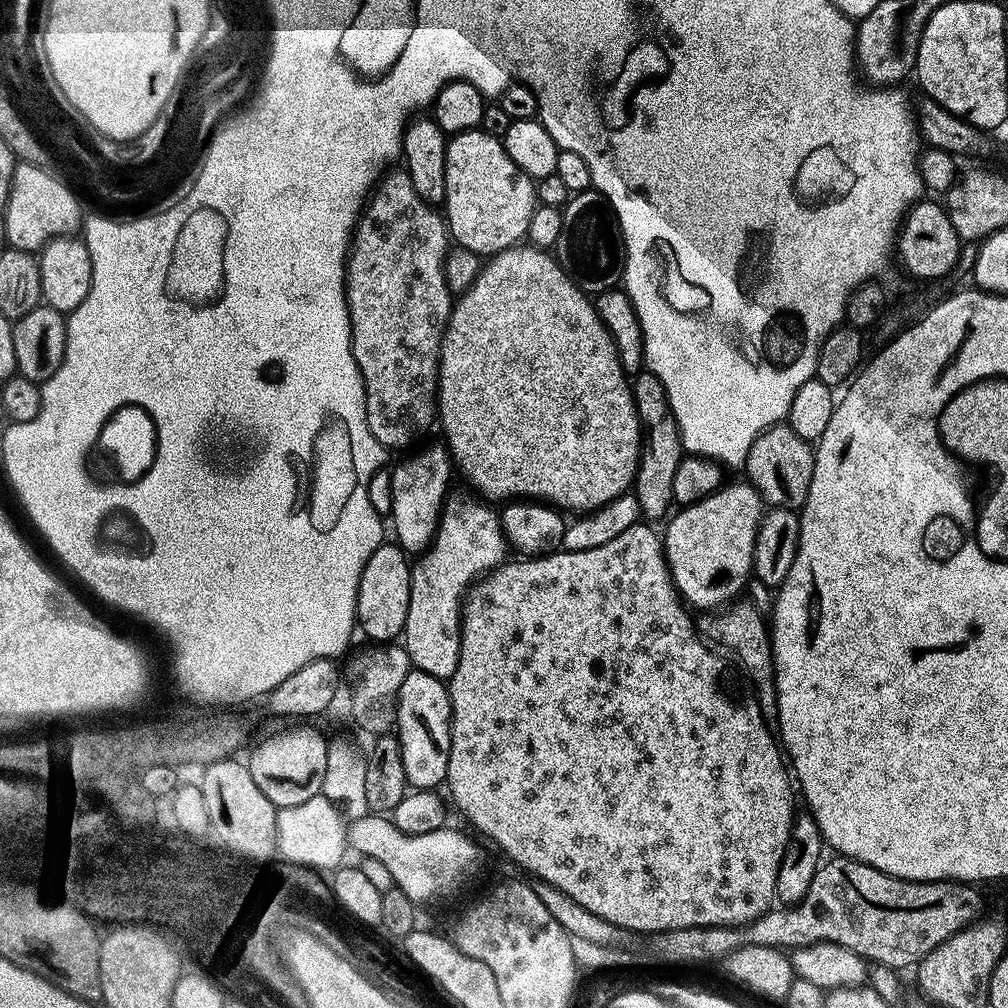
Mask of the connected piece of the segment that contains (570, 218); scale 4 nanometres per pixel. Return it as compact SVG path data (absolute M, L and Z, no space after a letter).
M577 192L562 209L562 234L554 252L564 272L583 292L599 294L615 288L624 279L624 235L610 202L601 192Z

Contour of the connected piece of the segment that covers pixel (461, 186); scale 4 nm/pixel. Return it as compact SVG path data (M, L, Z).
M471 128L449 139L446 146L446 186L442 190L444 196L443 215L446 217L451 239L457 245L470 250L481 258L496 258L507 248L515 246L528 235L530 218L536 213L536 181L526 175L518 166L514 166L514 158L506 154L501 137L481 132L479 128Z

